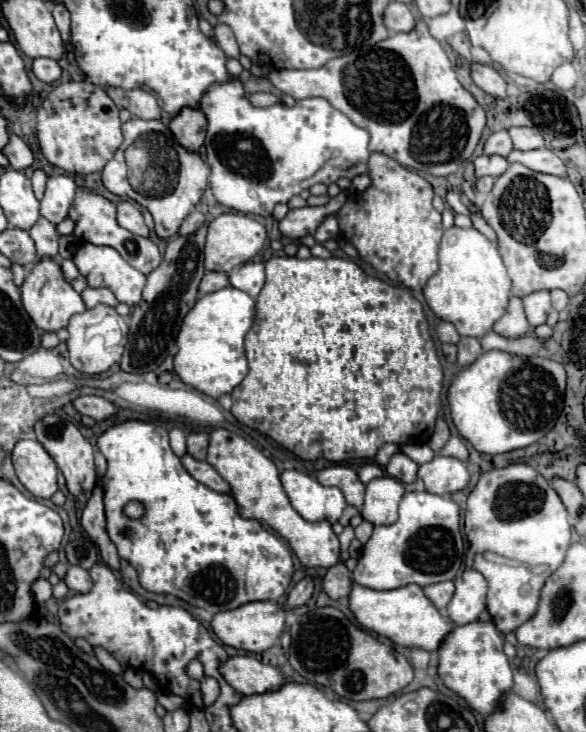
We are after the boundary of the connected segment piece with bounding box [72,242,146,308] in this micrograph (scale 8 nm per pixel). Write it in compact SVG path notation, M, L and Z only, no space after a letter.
M80 242L72 260L78 266L80 274L88 280L90 288L108 288L118 298L118 302L128 304L130 308L138 304L142 288L146 284L146 276L142 272L138 272L136 268L132 268L130 264L126 264L126 260L122 260L122 256L114 248L92 246L88 242Z

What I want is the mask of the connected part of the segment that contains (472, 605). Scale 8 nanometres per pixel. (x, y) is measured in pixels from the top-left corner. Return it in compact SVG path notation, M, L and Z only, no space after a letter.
M464 570L454 578L456 592L448 604L448 616L458 624L470 624L478 620L486 608L486 580L478 570Z

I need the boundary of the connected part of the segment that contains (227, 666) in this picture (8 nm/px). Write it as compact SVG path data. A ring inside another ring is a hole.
M239 655L228 658L220 668L226 682L244 696L276 692L288 680L278 668L258 662L253 655Z

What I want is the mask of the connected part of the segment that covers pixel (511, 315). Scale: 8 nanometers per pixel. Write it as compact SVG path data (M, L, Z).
M512 296L506 314L494 324L494 332L500 336L506 336L506 338L520 338L528 332L528 328L530 328L530 324L526 320L522 300Z

